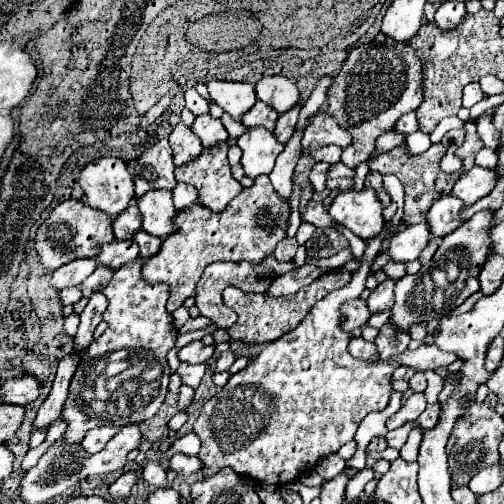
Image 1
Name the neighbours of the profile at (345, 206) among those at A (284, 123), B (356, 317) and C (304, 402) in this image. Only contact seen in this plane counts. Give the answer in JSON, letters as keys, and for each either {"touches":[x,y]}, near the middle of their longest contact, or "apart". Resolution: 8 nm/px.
{"A":"apart","B":"apart","C":{"touches":[378,234]}}

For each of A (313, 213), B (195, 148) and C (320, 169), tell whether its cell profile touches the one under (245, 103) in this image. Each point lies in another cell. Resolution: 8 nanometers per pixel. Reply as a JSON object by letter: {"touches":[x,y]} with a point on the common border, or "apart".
{"A":"apart","B":"apart","C":"apart"}

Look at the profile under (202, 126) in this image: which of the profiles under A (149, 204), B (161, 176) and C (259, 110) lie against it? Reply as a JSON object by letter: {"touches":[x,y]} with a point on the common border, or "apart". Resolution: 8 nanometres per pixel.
{"A":"apart","B":"apart","C":"apart"}

